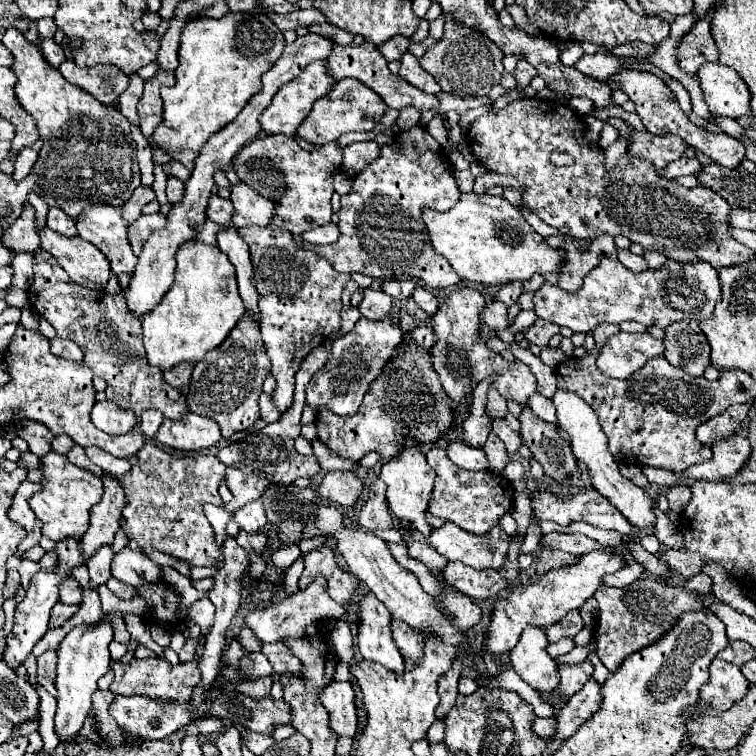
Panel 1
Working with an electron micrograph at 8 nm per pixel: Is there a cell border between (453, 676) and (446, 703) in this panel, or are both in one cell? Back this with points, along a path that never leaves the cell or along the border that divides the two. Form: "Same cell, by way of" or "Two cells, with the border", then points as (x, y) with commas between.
Same cell, by way of (449, 698)

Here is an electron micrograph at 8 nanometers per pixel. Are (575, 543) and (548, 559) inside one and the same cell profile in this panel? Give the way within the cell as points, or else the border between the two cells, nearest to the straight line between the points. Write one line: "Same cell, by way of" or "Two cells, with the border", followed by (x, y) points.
Two cells, with the border (542, 549), (558, 549), (573, 554), (575, 557), (578, 558)

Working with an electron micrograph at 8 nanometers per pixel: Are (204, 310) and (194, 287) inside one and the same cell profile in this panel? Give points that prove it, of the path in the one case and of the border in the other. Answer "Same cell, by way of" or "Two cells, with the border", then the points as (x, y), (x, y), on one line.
Same cell, by way of (198, 299)

